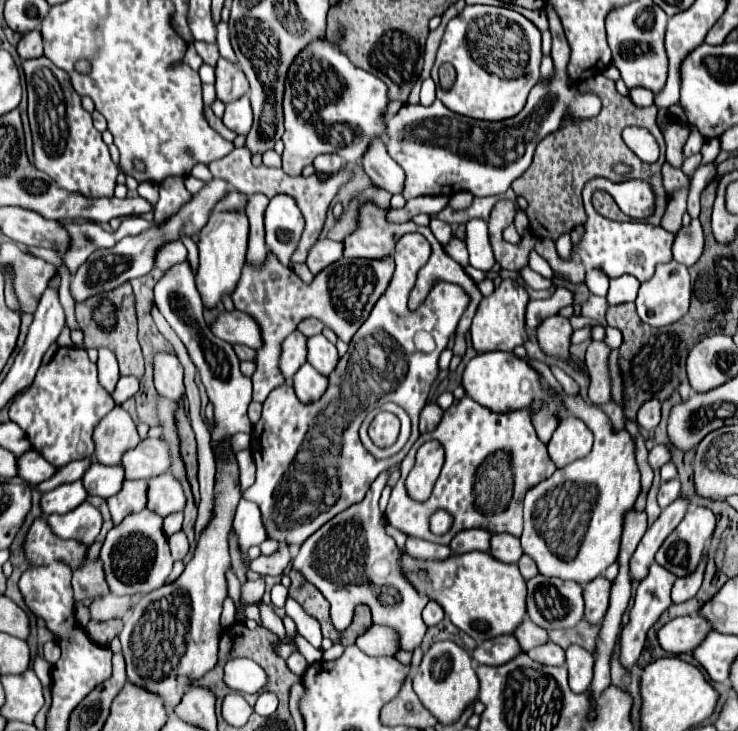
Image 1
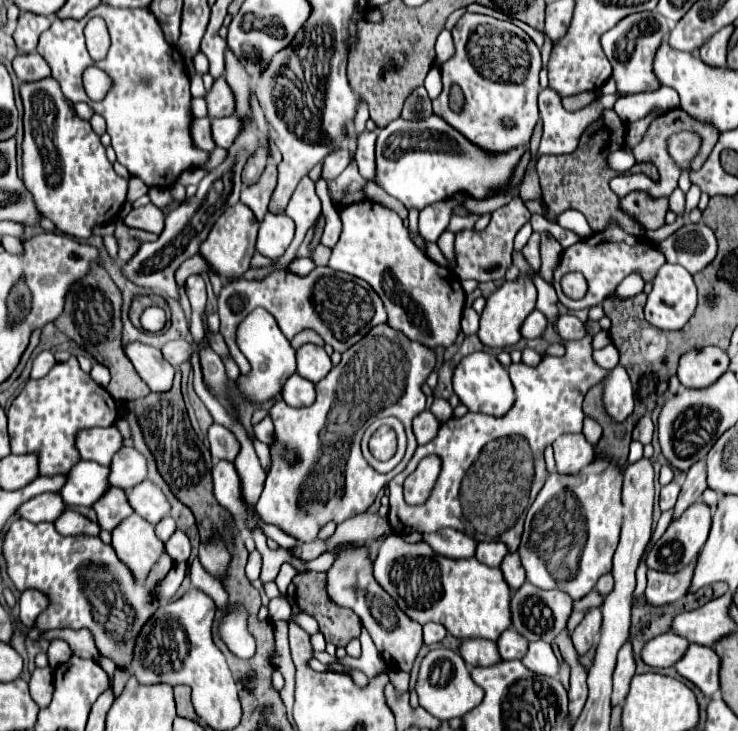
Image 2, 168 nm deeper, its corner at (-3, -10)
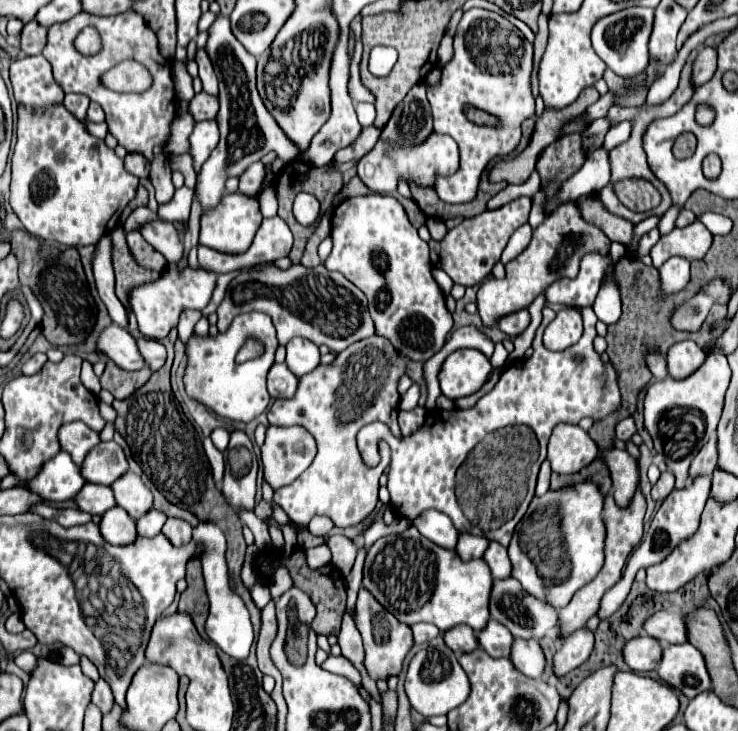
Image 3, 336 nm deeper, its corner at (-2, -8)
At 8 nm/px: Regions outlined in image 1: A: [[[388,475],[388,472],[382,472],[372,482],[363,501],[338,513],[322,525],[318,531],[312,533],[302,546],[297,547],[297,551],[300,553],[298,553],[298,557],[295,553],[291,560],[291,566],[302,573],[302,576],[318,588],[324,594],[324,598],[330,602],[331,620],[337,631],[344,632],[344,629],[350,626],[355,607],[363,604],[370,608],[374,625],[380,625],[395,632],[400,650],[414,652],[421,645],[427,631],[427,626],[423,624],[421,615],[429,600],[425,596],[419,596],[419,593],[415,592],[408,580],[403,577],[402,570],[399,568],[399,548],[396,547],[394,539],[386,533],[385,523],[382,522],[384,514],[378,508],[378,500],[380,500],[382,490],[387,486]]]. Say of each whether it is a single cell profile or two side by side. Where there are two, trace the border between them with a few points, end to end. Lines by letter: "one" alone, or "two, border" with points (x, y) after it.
A: one

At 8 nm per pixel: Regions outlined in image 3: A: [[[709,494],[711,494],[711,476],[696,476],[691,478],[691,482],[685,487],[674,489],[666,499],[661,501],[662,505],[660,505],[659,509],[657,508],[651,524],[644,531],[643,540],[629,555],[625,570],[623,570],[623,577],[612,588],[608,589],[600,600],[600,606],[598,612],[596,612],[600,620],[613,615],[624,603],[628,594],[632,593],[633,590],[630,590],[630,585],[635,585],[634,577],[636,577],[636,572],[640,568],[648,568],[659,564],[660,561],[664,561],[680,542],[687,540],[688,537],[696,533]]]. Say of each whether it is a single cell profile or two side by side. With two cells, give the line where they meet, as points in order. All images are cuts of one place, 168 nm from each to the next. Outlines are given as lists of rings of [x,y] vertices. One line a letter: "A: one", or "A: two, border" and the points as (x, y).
A: one

